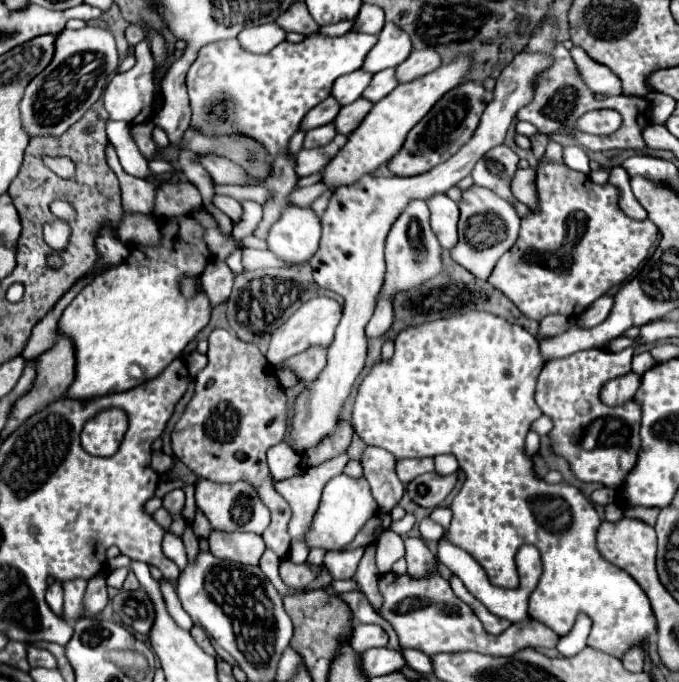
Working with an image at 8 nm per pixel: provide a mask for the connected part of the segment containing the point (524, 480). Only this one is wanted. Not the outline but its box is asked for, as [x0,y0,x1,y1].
[353,310,657,660]

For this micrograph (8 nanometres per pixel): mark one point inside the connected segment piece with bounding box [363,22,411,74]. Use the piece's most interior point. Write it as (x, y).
(394, 46)

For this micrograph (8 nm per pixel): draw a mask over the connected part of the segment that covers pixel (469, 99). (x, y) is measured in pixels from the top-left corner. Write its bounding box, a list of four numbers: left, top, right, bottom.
[387,82,491,176]

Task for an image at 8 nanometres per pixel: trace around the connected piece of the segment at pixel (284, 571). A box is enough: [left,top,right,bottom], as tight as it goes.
[279,560,315,588]

